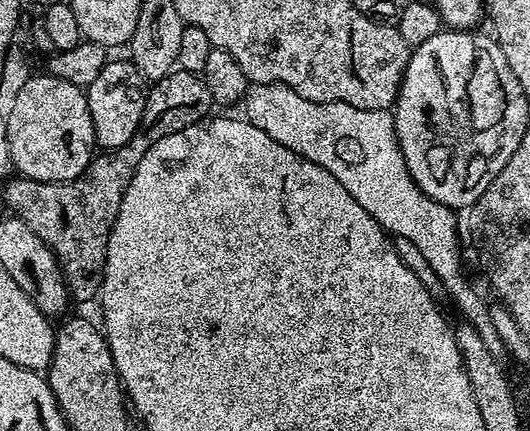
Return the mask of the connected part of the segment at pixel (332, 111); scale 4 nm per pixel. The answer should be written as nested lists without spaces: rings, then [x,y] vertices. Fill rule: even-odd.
[[[281,82],[249,85],[242,99],[243,106],[247,121],[262,128],[262,132],[278,140],[278,144],[290,148],[290,152],[326,168],[326,172],[330,172],[389,235],[411,240],[422,256],[426,256],[430,268],[434,268],[443,293],[452,297],[453,304],[460,309],[460,316],[480,334],[488,336],[493,333],[489,303],[484,303],[483,298],[472,291],[460,267],[457,211],[426,196],[410,176],[391,109],[367,110],[354,108],[345,102],[306,100],[306,96],[298,96],[294,88],[283,86]]]

